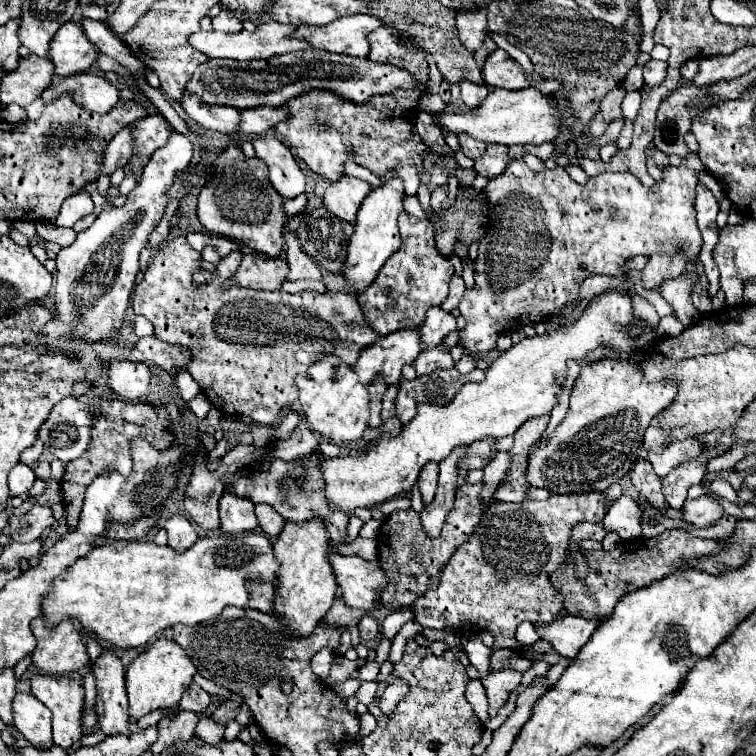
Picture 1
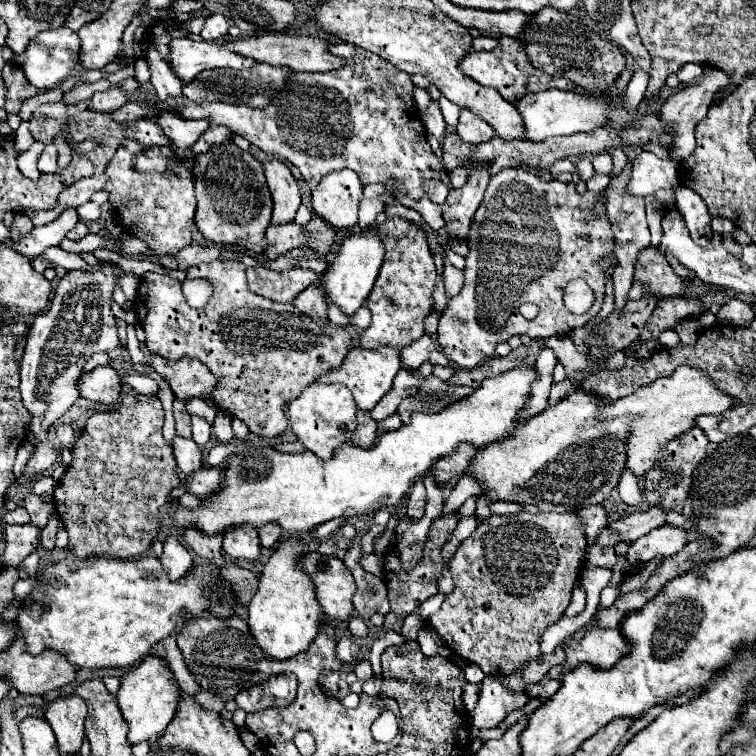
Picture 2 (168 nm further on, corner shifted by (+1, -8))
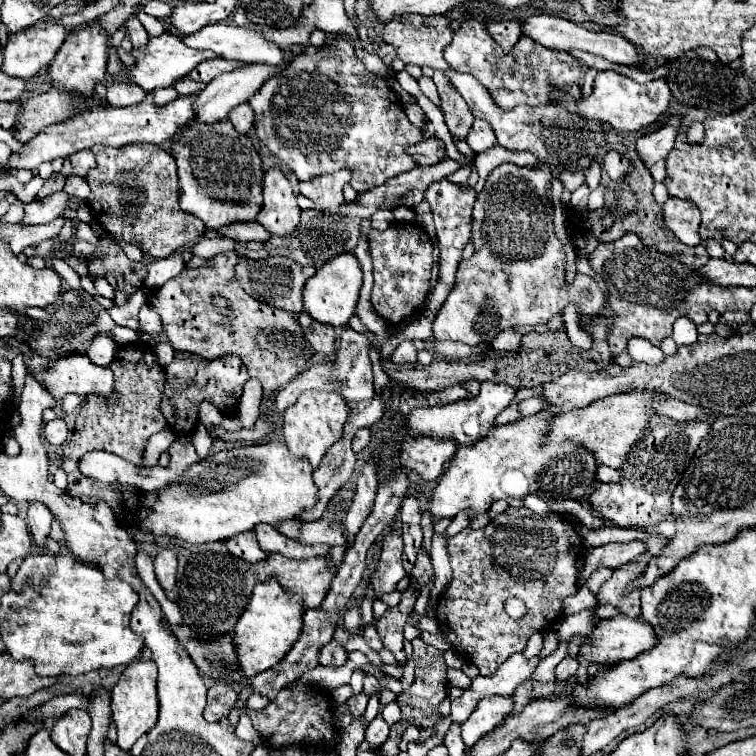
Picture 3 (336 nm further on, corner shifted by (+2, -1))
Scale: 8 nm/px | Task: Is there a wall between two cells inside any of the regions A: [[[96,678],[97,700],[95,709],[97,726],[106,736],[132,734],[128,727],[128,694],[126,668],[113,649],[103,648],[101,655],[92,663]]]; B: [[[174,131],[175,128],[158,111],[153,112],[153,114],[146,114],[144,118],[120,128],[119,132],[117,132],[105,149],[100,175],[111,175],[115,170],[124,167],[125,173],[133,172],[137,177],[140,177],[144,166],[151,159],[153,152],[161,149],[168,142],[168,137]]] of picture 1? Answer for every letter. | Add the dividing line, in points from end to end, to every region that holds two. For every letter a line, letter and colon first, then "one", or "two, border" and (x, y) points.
A: one
B: two, border (134, 123), (132, 130), (132, 154), (128, 162), (123, 166)

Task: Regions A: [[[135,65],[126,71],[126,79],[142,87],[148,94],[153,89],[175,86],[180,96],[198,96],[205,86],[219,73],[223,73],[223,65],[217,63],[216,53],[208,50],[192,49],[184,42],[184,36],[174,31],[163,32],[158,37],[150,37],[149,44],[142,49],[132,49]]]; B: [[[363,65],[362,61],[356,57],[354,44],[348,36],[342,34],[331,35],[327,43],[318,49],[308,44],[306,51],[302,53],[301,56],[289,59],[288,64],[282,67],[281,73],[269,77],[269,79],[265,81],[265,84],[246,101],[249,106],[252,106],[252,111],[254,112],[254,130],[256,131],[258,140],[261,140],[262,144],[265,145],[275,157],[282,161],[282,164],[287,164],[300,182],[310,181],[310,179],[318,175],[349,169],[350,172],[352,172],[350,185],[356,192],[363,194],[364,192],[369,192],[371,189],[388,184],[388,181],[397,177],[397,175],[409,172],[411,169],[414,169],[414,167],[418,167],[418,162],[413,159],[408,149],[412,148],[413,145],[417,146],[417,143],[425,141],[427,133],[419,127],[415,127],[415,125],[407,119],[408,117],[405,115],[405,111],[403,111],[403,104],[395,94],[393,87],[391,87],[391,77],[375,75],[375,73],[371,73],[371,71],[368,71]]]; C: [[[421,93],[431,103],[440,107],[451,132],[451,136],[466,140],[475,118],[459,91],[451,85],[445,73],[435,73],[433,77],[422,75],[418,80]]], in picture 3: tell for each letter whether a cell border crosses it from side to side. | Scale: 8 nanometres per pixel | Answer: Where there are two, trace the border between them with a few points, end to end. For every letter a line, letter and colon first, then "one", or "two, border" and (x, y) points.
A: two, border (214, 59), (208, 58), (203, 60), (182, 76), (175, 85)
B: one
C: two, border (432, 78), (439, 95), (440, 106)

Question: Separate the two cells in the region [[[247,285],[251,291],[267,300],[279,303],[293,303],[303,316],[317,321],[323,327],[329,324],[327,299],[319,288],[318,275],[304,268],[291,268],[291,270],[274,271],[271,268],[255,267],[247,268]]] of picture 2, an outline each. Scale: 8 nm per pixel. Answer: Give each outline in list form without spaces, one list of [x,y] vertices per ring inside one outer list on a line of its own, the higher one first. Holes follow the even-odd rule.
[[[255,267],[247,268],[246,271],[247,285],[251,291],[262,296],[267,300],[279,303],[294,303],[295,296],[309,288],[312,284],[318,284],[318,275],[304,268],[291,268],[291,270],[274,271],[271,268]]]
[[[312,284],[303,292],[298,293],[293,304],[298,312],[317,321],[319,326],[329,324],[327,299],[318,284]]]

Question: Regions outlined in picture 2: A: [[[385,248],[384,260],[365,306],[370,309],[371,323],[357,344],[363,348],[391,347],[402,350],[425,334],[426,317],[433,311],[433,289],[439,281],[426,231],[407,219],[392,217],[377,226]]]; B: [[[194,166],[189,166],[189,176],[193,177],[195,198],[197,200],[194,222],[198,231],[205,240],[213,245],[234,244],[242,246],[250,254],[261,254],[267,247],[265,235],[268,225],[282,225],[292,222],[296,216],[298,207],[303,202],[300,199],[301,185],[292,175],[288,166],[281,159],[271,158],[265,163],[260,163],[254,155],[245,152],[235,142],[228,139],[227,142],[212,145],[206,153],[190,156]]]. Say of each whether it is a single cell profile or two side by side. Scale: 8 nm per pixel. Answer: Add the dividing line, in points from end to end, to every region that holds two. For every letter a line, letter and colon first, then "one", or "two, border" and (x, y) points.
A: one
B: two, border (263, 163), (264, 178), (272, 203), (270, 224)

